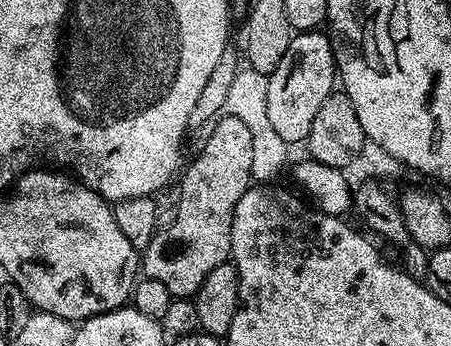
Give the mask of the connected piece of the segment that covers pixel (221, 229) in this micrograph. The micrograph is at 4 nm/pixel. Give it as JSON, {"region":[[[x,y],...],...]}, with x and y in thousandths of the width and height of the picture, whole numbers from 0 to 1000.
{"region":[[[492,332],[472,353],[475,376],[466,399],[448,419],[448,434],[430,454],[421,480],[410,480],[404,512],[404,549],[395,558],[395,607],[386,616],[386,642],[370,656],[368,673],[353,668],[328,702],[310,743],[310,766],[322,798],[355,806],[364,829],[373,829],[379,861],[428,861],[439,835],[461,806],[463,789],[479,783],[479,772],[503,763],[510,743],[510,705],[514,702],[514,633],[523,592],[557,543],[559,514],[559,379],[530,338]]]}

